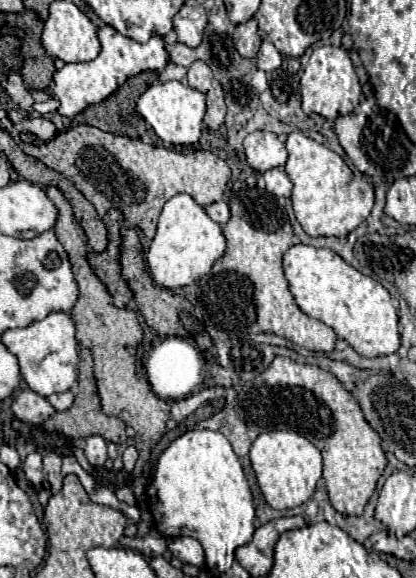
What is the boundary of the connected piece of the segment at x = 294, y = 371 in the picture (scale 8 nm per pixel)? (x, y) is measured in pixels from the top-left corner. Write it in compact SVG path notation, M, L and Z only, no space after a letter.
M277 357L267 371L263 371L253 381L247 381L239 395L237 395L245 419L249 425L257 427L259 431L271 431L271 429L285 429L285 431L297 431L299 435L307 437L323 455L323 479L325 487L331 499L331 505L341 515L361 515L365 503L371 499L377 487L377 479L385 471L387 457L381 447L379 433L367 423L361 405L357 399L339 383L339 379L323 371L315 365L303 365L297 361L291 361L289 357Z

